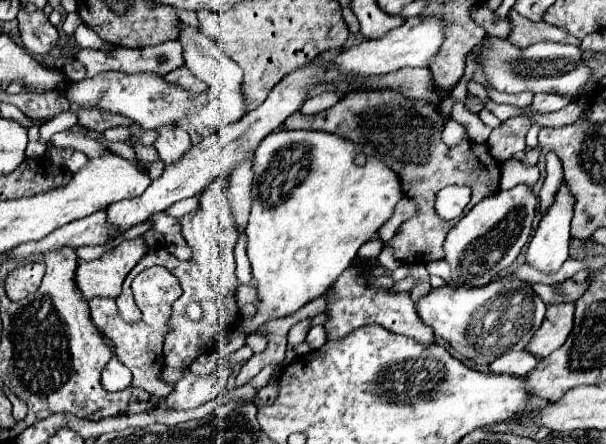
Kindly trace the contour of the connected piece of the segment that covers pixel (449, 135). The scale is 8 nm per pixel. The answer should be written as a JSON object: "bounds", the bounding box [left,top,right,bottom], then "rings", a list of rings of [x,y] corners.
{"bounds":[442,120,466,148],"rings":[[[446,120],[444,124],[444,130],[442,130],[442,142],[448,146],[448,148],[454,148],[458,146],[462,140],[466,138],[466,130],[462,124],[458,124],[456,120]]]}

